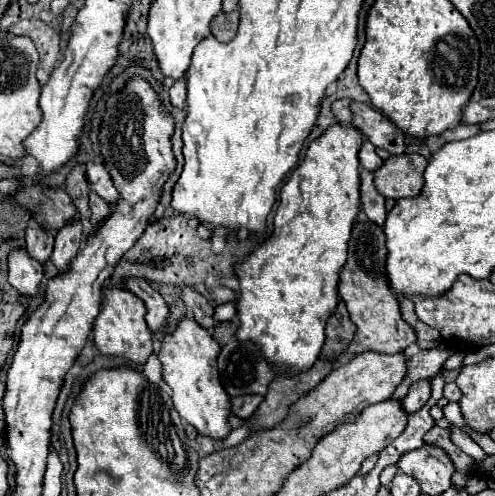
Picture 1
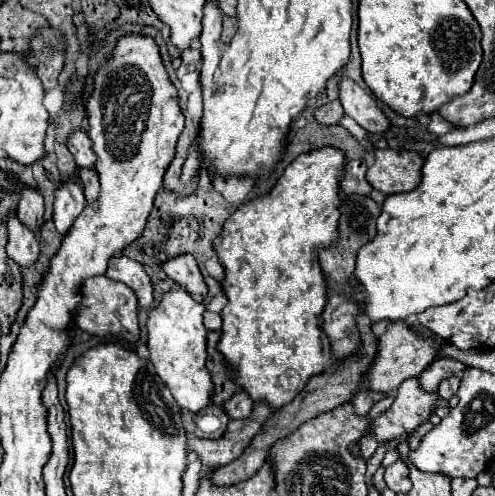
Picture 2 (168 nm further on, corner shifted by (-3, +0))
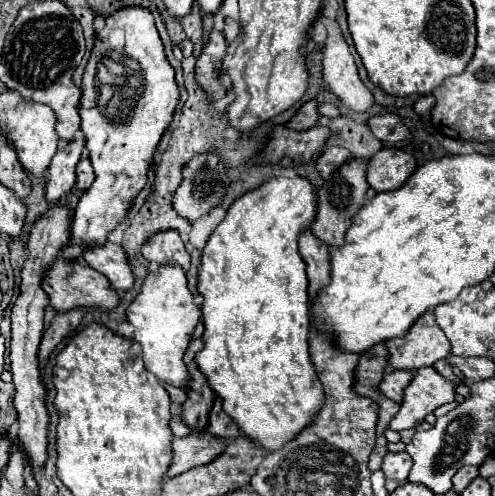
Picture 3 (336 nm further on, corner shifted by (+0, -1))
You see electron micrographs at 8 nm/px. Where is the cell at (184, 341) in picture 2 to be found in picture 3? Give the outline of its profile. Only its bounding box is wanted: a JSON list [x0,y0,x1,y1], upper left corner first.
[126,264,202,392]

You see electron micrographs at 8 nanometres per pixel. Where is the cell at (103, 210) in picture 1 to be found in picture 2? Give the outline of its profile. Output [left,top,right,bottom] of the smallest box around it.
[79,169,99,203]

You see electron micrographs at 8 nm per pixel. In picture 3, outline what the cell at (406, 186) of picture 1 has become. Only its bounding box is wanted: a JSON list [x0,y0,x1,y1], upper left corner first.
[366,148,416,192]

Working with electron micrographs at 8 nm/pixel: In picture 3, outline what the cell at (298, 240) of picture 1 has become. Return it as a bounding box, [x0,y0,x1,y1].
[196,176,324,450]

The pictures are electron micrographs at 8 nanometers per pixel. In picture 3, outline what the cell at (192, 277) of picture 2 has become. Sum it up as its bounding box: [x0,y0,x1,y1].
[142,230,190,270]

